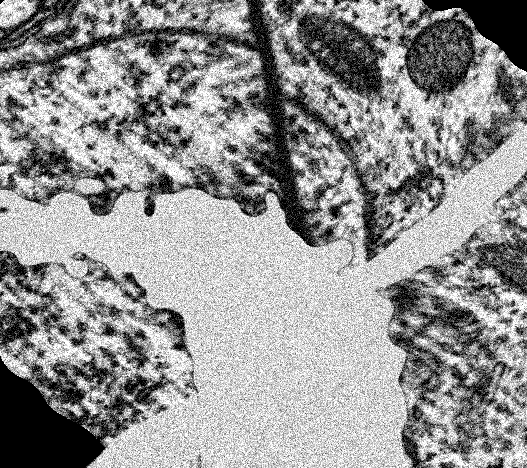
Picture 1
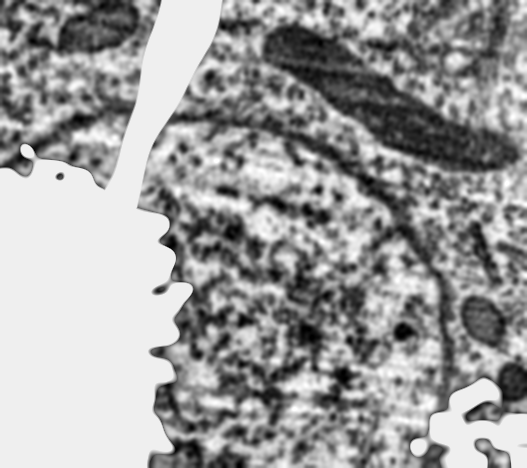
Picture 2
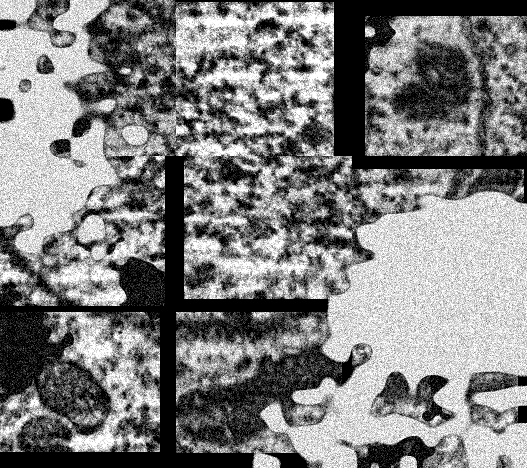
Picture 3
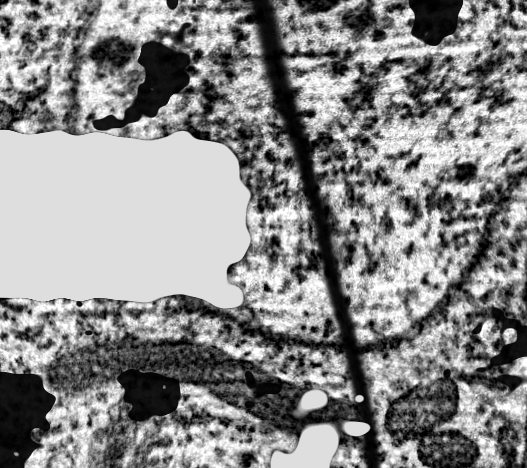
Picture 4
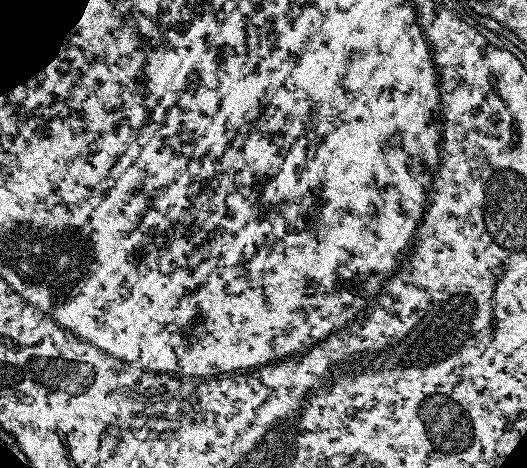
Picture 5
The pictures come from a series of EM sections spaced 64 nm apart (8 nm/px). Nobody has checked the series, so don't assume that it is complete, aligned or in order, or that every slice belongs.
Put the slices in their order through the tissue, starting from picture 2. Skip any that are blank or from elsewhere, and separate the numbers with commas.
2, 4, 3, 5, 1

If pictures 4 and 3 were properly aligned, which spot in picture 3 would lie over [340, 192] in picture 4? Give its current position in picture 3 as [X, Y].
[158, 185]

